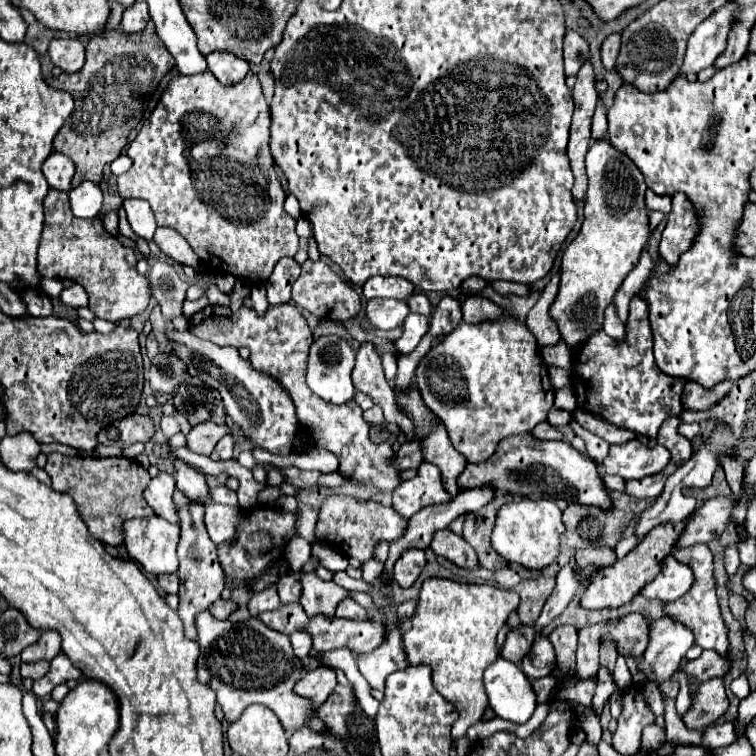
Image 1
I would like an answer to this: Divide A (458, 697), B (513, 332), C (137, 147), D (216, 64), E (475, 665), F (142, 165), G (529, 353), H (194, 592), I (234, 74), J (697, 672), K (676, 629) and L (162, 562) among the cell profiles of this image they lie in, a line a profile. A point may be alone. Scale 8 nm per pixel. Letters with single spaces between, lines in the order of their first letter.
A E
B G
C F
D I
H
J
K
L

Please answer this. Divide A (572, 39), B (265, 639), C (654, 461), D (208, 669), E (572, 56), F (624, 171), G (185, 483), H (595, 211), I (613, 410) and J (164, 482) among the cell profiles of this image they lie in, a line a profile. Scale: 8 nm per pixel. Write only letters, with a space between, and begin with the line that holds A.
A E
B D
C
F H
G
I
J

